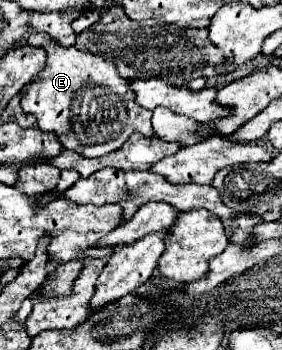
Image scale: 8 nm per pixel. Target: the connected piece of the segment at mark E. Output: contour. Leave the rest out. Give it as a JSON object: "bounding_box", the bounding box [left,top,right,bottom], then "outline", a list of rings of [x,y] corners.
{"bounding_box":[16,32,154,158],"outline":[[[28,32],[16,46],[34,46],[34,48],[46,50],[46,66],[36,74],[36,78],[22,92],[22,112],[34,114],[38,120],[38,128],[42,132],[54,132],[64,148],[74,150],[84,158],[100,158],[108,152],[118,150],[134,132],[140,132],[144,136],[154,136],[154,130],[150,124],[150,112],[136,106],[128,80],[124,80],[116,72],[116,66],[112,62],[92,52],[76,50],[74,46],[68,46],[68,48],[60,46],[44,32]]]}

